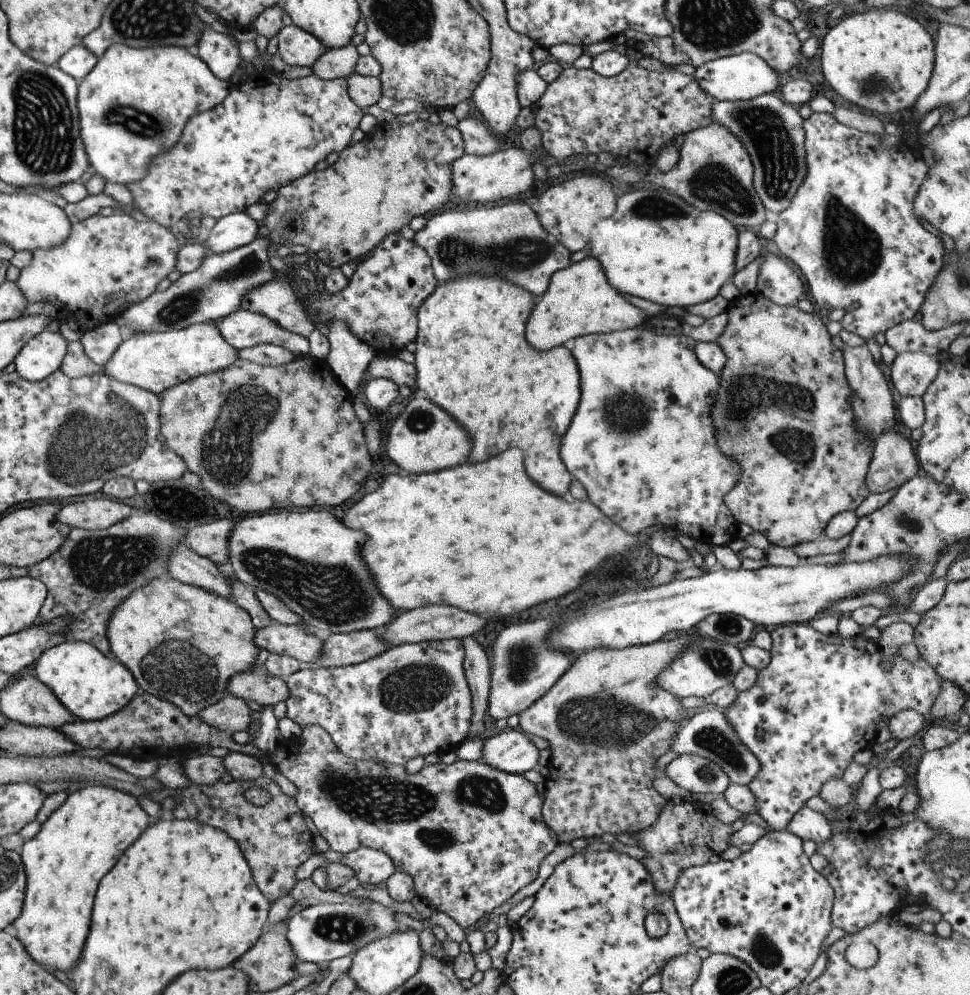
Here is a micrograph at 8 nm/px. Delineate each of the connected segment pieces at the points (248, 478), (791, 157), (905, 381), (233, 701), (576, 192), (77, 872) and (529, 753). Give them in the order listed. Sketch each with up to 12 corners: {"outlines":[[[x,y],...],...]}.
{"outlines":[[[327,361],[165,390],[165,443],[248,514],[340,506],[373,462]],[[780,94],[720,102],[766,210],[786,210],[807,171],[803,118]],[[905,352],[890,365],[902,397],[922,397],[940,357]],[[226,694],[198,715],[230,736],[248,730],[246,699]],[[602,176],[550,183],[537,212],[571,253],[616,210]],[[84,785],[21,846],[16,937],[52,972],[81,957],[98,882],[150,826]],[[520,728],[483,742],[484,764],[523,775],[538,767],[539,749]]]}

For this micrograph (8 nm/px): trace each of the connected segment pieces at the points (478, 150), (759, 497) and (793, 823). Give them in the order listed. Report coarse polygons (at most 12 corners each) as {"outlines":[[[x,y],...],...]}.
{"outlines":[[[478,118],[458,121],[466,155],[491,155],[501,143]],[[729,302],[725,496],[771,545],[871,493],[826,320]],[[807,807],[786,831],[802,841],[824,844],[832,836],[826,817]]]}

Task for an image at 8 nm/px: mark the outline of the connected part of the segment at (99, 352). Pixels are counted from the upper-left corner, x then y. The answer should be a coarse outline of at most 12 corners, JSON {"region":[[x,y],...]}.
{"region":[[118,325],[87,329],[79,341],[104,366],[124,342]]}

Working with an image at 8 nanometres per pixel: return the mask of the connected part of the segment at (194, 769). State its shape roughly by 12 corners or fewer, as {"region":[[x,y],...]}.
{"region":[[208,754],[182,764],[191,784],[215,785],[227,772],[222,757]]}

